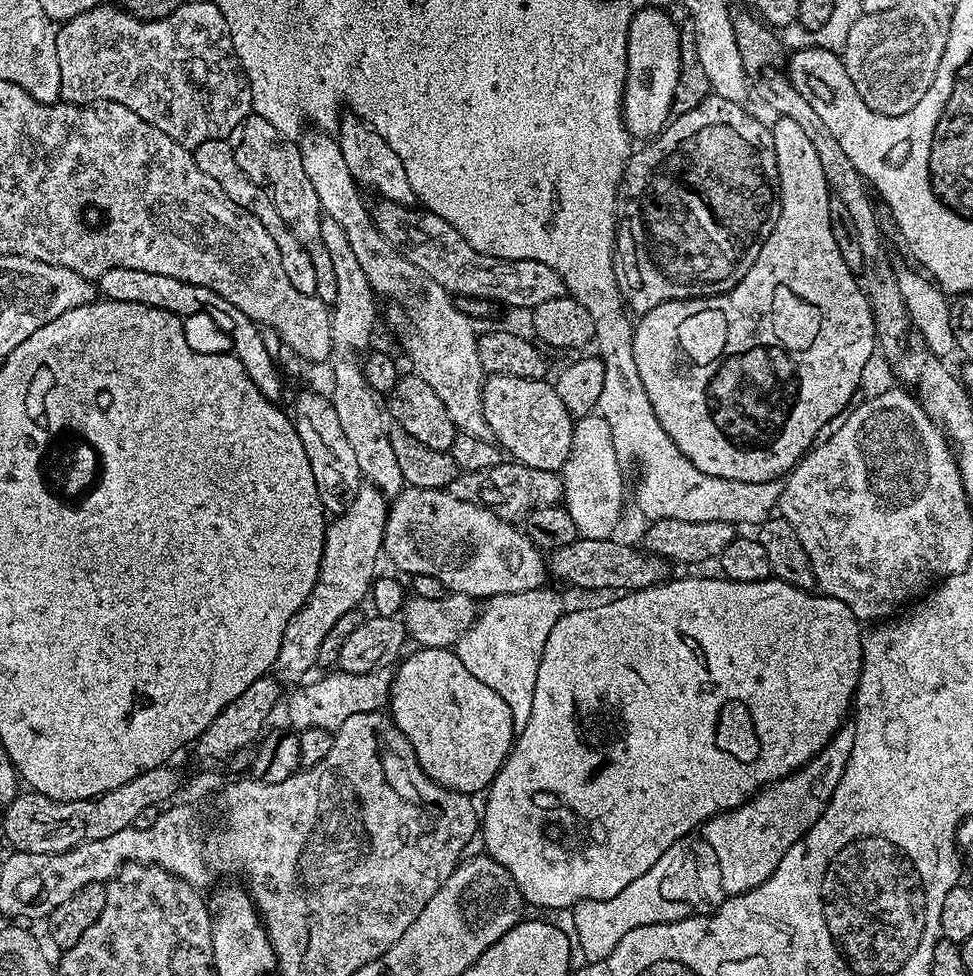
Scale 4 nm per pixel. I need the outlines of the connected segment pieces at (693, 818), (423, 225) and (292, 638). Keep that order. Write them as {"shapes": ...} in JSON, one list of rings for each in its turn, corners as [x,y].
{"shapes":[[[[684,576],[684,577],[682,577],[682,578],[681,578],[681,580],[675,580],[675,578],[669,578],[669,579],[667,579],[667,580],[665,580],[665,581],[664,581],[664,583],[662,583],[662,584],[651,584],[651,585],[650,585],[650,586],[649,586],[649,588],[641,588],[641,589],[639,589],[639,590],[632,590],[632,591],[629,591],[629,592],[628,592],[628,593],[627,593],[627,594],[620,594],[620,595],[617,595],[617,596],[620,596],[620,597],[618,597],[618,598],[617,598],[617,600],[612,600],[612,601],[610,601],[610,602],[609,602],[609,604],[596,604],[596,605],[594,605],[594,606],[593,606],[593,608],[576,608],[576,609],[574,609],[574,610],[573,610],[573,612],[572,612],[572,609],[571,609],[571,610],[568,610],[568,611],[565,611],[565,613],[564,613],[564,615],[563,615],[563,616],[561,616],[561,618],[560,618],[560,620],[559,620],[559,621],[558,621],[558,622],[554,622],[554,630],[550,630],[550,638],[546,638],[546,650],[542,650],[542,662],[541,662],[541,663],[540,663],[540,665],[539,665],[539,666],[538,666],[538,682],[534,682],[534,706],[530,706],[530,722],[526,722],[526,726],[525,726],[525,727],[524,727],[524,728],[522,728],[522,729],[519,729],[519,732],[518,732],[518,735],[517,735],[517,737],[516,737],[516,739],[515,739],[515,740],[513,740],[513,742],[512,742],[512,748],[511,748],[511,749],[510,749],[510,751],[509,751],[509,752],[508,752],[508,757],[507,757],[507,758],[505,758],[505,759],[504,759],[504,765],[502,765],[502,767],[501,767],[501,768],[500,768],[500,769],[499,769],[499,770],[498,770],[498,774],[497,774],[497,775],[496,775],[496,776],[495,776],[495,777],[494,777],[494,779],[492,779],[492,783],[491,783],[491,784],[489,784],[489,785],[488,785],[488,787],[487,787],[487,789],[486,789],[486,797],[487,797],[487,796],[488,796],[488,801],[486,801],[486,802],[485,802],[485,804],[484,804],[484,808],[483,808],[483,804],[482,804],[482,840],[483,840],[483,836],[484,836],[484,848],[483,848],[483,851],[484,851],[484,852],[485,852],[485,853],[487,853],[487,855],[490,855],[490,856],[492,856],[492,857],[493,857],[493,858],[494,858],[494,862],[498,862],[498,863],[499,863],[499,864],[501,864],[501,865],[502,865],[502,866],[506,866],[506,870],[510,870],[510,878],[514,878],[514,882],[515,882],[515,883],[516,883],[516,885],[517,885],[517,886],[518,886],[518,890],[519,890],[519,891],[520,891],[520,893],[521,893],[521,894],[522,894],[522,898],[523,898],[523,899],[524,899],[524,902],[525,902],[525,905],[528,905],[528,906],[531,906],[531,907],[532,907],[532,904],[533,904],[533,906],[534,906],[534,907],[536,907],[536,908],[565,908],[565,910],[568,910],[568,909],[571,909],[571,908],[572,908],[572,907],[573,907],[573,906],[575,906],[575,905],[577,905],[577,904],[579,904],[579,903],[580,903],[580,901],[582,901],[582,900],[605,900],[605,899],[606,899],[606,898],[614,898],[614,894],[622,894],[622,890],[626,890],[626,886],[630,886],[630,882],[634,882],[634,878],[642,878],[642,874],[646,874],[646,870],[650,870],[650,866],[654,866],[654,862],[658,862],[658,858],[662,858],[662,854],[666,854],[666,850],[670,850],[670,846],[674,846],[674,845],[675,845],[675,844],[678,844],[678,843],[681,843],[681,841],[683,841],[683,840],[684,840],[684,839],[685,839],[685,837],[684,837],[684,835],[686,835],[686,834],[687,834],[687,832],[692,832],[692,831],[694,831],[694,830],[695,830],[695,828],[696,828],[696,831],[697,831],[697,829],[699,829],[699,828],[700,828],[700,827],[701,827],[701,826],[702,826],[702,825],[703,825],[703,824],[705,824],[705,823],[706,823],[706,822],[707,822],[707,821],[708,821],[708,819],[710,819],[710,817],[712,817],[712,816],[716,816],[716,815],[718,815],[718,813],[720,813],[720,812],[729,812],[729,811],[730,811],[730,809],[732,809],[732,808],[737,808],[737,806],[738,806],[738,805],[739,805],[739,804],[742,804],[742,803],[744,803],[744,801],[745,801],[745,800],[747,800],[747,799],[748,799],[748,797],[749,797],[749,796],[751,796],[751,795],[753,795],[753,794],[755,794],[755,793],[757,793],[757,792],[759,792],[759,791],[760,791],[760,789],[761,789],[761,788],[767,788],[767,787],[768,787],[768,785],[770,785],[770,784],[772,784],[772,783],[773,783],[773,782],[775,782],[775,781],[776,781],[776,780],[779,780],[779,779],[780,779],[780,777],[782,777],[782,776],[788,776],[788,775],[789,775],[789,774],[791,774],[791,773],[792,773],[792,772],[796,772],[796,771],[797,771],[797,770],[799,770],[799,768],[800,768],[800,767],[802,767],[802,765],[804,765],[804,764],[809,764],[809,763],[810,763],[810,761],[812,761],[812,759],[813,759],[813,758],[815,758],[815,756],[816,756],[816,755],[817,755],[817,754],[819,754],[819,752],[821,752],[821,750],[823,750],[823,748],[825,748],[825,747],[826,747],[826,745],[827,745],[827,744],[828,744],[828,743],[829,743],[829,742],[831,742],[831,741],[832,741],[832,736],[833,736],[833,734],[834,734],[834,733],[835,733],[835,732],[837,732],[837,731],[838,731],[838,729],[839,729],[839,728],[840,728],[840,725],[841,725],[841,723],[842,723],[842,721],[843,721],[843,720],[844,720],[844,719],[845,719],[845,717],[847,717],[847,716],[844,716],[844,715],[846,715],[846,714],[847,714],[847,712],[848,712],[848,715],[849,715],[849,712],[850,712],[850,709],[851,709],[851,708],[852,708],[852,707],[853,707],[853,704],[854,704],[854,697],[855,697],[855,694],[856,694],[856,687],[857,687],[857,686],[858,686],[858,682],[859,682],[859,681],[860,681],[860,667],[861,667],[861,666],[862,666],[862,642],[861,642],[861,641],[860,641],[860,637],[861,637],[861,633],[860,633],[860,632],[859,632],[859,631],[857,631],[857,632],[856,632],[856,627],[858,627],[858,621],[857,621],[857,619],[856,619],[856,617],[855,617],[855,616],[853,616],[853,615],[851,615],[851,614],[850,614],[850,613],[849,613],[849,611],[848,611],[848,609],[847,609],[847,608],[845,608],[845,607],[843,607],[843,606],[842,606],[842,605],[840,605],[840,603],[838,603],[838,601],[836,601],[836,600],[834,600],[834,599],[831,599],[831,598],[829,598],[829,597],[827,597],[827,596],[825,596],[825,595],[823,595],[823,594],[817,594],[817,593],[816,593],[816,592],[815,592],[815,591],[812,591],[812,590],[811,590],[811,591],[804,591],[804,590],[802,590],[802,589],[798,589],[798,588],[796,588],[796,587],[794,587],[794,585],[788,585],[788,584],[787,584],[787,583],[786,583],[786,582],[784,582],[784,581],[780,581],[780,580],[778,580],[778,579],[775,579],[775,578],[769,578],[769,579],[766,579],[766,580],[763,580],[763,581],[762,581],[762,582],[734,582],[734,581],[733,581],[733,580],[725,580],[725,579],[723,579],[723,578],[717,578],[717,580],[715,580],[715,578],[714,578],[714,577],[712,577],[712,576]]],[[[380,202],[378,204],[380,205],[377,208],[373,207],[371,209],[371,214],[380,233],[404,257],[410,262],[414,262],[414,266],[418,266],[418,270],[422,270],[422,274],[426,274],[434,282],[438,282],[438,286],[442,286],[442,290],[446,290],[449,296],[453,298],[466,296],[470,300],[487,300],[493,305],[505,304],[508,308],[525,308],[525,310],[531,310],[550,298],[558,298],[559,296],[565,295],[565,277],[559,272],[550,270],[549,264],[534,262],[530,258],[516,258],[511,260],[498,256],[487,256],[478,250],[474,250],[472,241],[462,238],[462,234],[458,234],[458,230],[454,230],[454,226],[450,226],[448,219],[443,220],[442,218],[438,218],[434,213],[427,210],[420,211],[421,213],[411,212],[414,211],[411,207],[402,204],[389,202]]],[[[364,486],[352,505],[325,527],[324,553],[314,590],[310,590],[310,598],[306,598],[298,614],[286,622],[286,630],[282,634],[274,665],[274,675],[281,685],[299,685],[305,679],[303,676],[311,668],[317,667],[318,650],[334,622],[338,622],[342,614],[357,611],[361,607],[360,603],[369,599],[372,583],[378,576],[376,563],[382,560],[384,527],[389,507],[384,493],[371,486]]]]}

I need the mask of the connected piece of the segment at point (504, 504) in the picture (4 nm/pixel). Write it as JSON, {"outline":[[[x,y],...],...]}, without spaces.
{"outline":[[[501,462],[477,472],[461,471],[460,476],[450,482],[447,492],[454,494],[454,498],[462,498],[462,502],[482,504],[502,519],[516,522],[539,508],[557,507],[564,495],[564,481],[550,470],[534,470],[525,464]]]}

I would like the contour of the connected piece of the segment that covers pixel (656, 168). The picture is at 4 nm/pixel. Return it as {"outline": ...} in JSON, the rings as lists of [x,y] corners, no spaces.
{"outline":[[[709,94],[702,103],[694,106],[694,110],[686,110],[686,114],[676,116],[659,136],[637,147],[629,156],[628,164],[624,167],[624,179],[620,181],[620,194],[616,198],[616,256],[620,294],[625,305],[633,313],[649,312],[654,310],[654,306],[662,306],[664,302],[671,300],[690,300],[693,296],[719,296],[722,292],[728,292],[744,277],[746,270],[754,266],[754,258],[758,258],[762,242],[770,238],[770,230],[774,230],[774,222],[780,213],[780,189],[776,179],[774,142],[769,125],[764,125],[758,117],[751,116],[746,109],[744,104],[735,104],[721,96]]]}

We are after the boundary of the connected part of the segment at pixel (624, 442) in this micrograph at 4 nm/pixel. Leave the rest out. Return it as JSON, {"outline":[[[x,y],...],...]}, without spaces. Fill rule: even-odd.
{"outline":[[[627,311],[623,312],[622,315],[620,315],[620,320],[599,320],[598,318],[594,318],[594,326],[596,327],[596,339],[594,344],[595,347],[600,347],[598,356],[599,359],[604,362],[604,377],[602,378],[602,394],[600,395],[598,414],[602,418],[606,418],[606,422],[610,422],[610,434],[614,434],[614,450],[617,456],[621,458],[633,456],[633,458],[636,459],[637,466],[640,467],[640,481],[636,484],[636,504],[640,507],[641,514],[645,516],[645,521],[651,522],[654,520],[661,520],[662,518],[678,518],[682,522],[714,522],[715,520],[721,520],[722,522],[730,522],[737,526],[743,526],[743,524],[759,526],[771,517],[773,513],[777,511],[780,495],[784,489],[784,480],[767,480],[761,484],[751,484],[750,482],[738,482],[737,480],[727,480],[726,478],[702,474],[702,470],[698,470],[698,466],[694,466],[694,462],[690,462],[690,458],[683,456],[678,450],[678,446],[674,446],[670,434],[666,434],[666,430],[662,430],[662,426],[658,422],[654,410],[650,406],[650,398],[646,398],[646,386],[642,386],[642,378],[638,378],[638,366],[634,362],[634,350],[632,349],[632,329],[634,324],[630,319],[629,313]]]}

